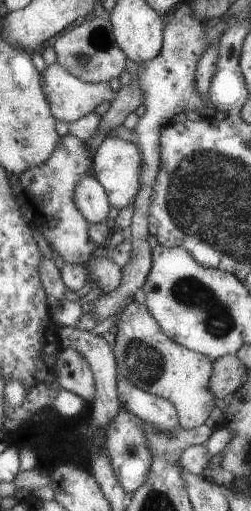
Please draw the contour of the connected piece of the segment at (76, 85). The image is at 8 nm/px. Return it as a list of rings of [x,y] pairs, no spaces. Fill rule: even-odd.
[[[56,62],[48,65],[40,74],[40,90],[48,101],[52,116],[66,124],[91,113],[101,102],[111,101],[115,94],[108,83],[78,80]]]

